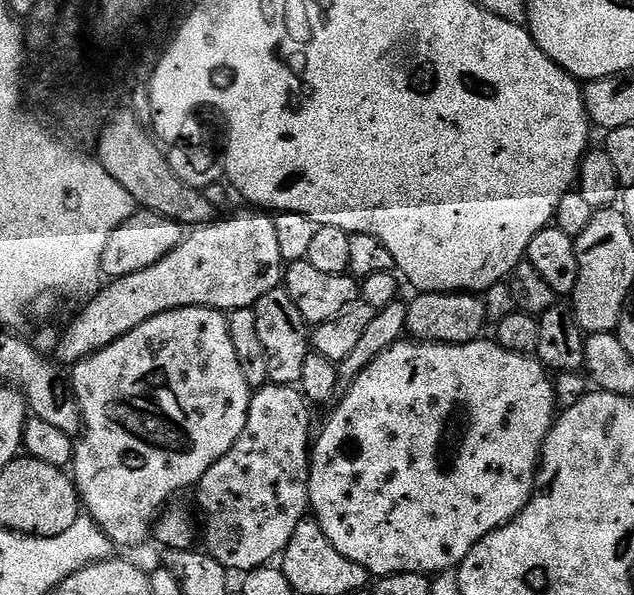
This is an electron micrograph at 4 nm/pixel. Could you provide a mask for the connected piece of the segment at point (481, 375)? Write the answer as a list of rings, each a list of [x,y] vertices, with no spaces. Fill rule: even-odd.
[[[480,337],[474,343],[429,343],[426,341],[400,341],[394,343],[385,353],[381,353],[365,368],[361,374],[355,378],[355,382],[346,388],[347,396],[343,400],[338,400],[339,408],[331,415],[331,420],[323,427],[323,432],[318,432],[313,443],[311,453],[311,473],[309,476],[309,511],[316,521],[321,525],[325,537],[333,541],[333,549],[341,553],[341,557],[349,557],[349,561],[357,561],[368,573],[368,576],[378,577],[380,575],[392,575],[393,573],[421,573],[428,577],[434,577],[440,573],[451,573],[458,568],[460,563],[465,561],[467,554],[473,549],[473,545],[480,543],[489,533],[496,531],[498,527],[503,527],[517,513],[525,509],[527,502],[531,500],[531,493],[535,490],[535,472],[539,469],[539,456],[543,454],[543,442],[547,440],[547,435],[551,431],[551,425],[557,418],[557,406],[555,395],[555,382],[552,372],[548,371],[538,358],[513,353],[507,351],[499,343],[487,337]]]

